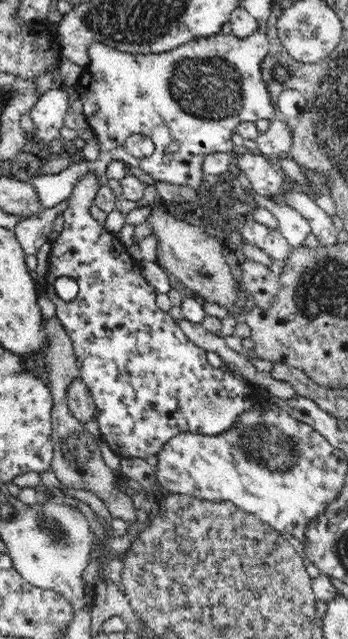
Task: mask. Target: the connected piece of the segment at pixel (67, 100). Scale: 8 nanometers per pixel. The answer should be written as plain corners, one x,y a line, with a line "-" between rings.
54,89
43,93
39,98
34,107
30,111
30,118
35,124
35,134
43,141
48,143
54,141
54,139
61,138
60,132
64,128
64,117
68,114
68,107
71,105
73,94
70,89

